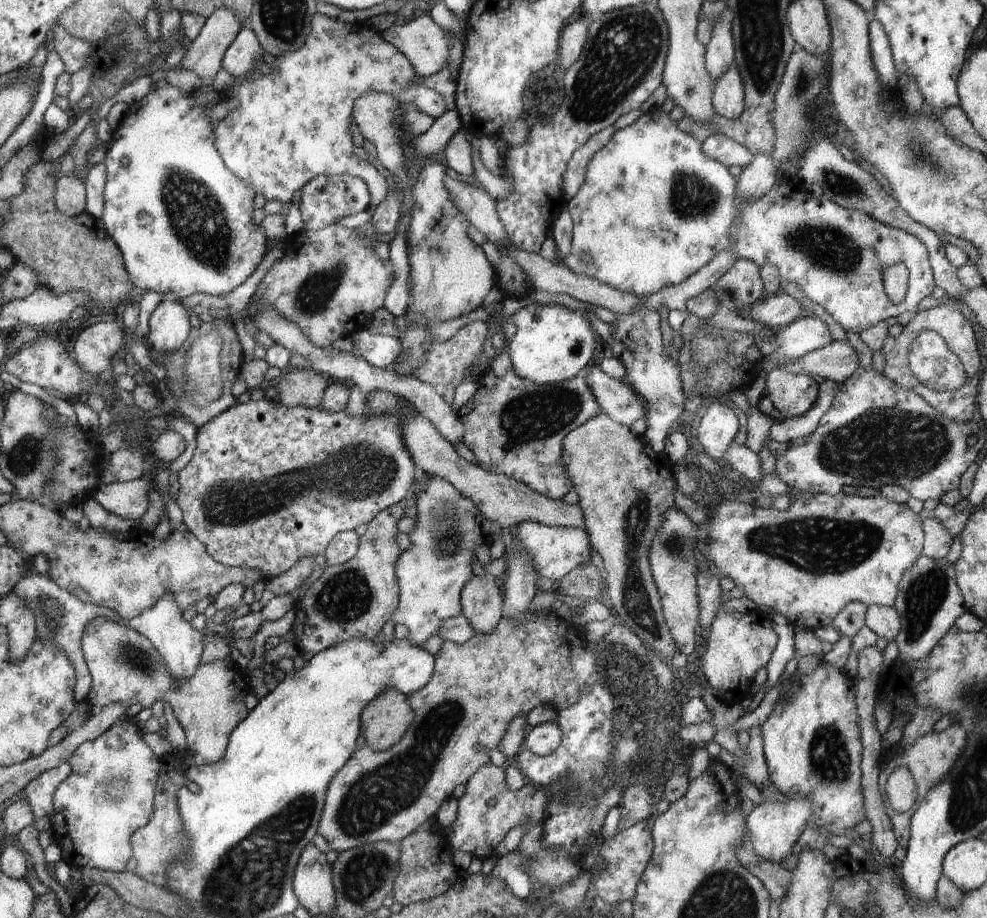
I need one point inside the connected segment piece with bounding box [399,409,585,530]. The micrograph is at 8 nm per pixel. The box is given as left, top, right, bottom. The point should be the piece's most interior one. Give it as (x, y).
(504, 501)

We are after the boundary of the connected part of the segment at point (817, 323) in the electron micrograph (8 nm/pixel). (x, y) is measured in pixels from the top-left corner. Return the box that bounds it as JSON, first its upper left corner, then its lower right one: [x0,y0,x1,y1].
[770,316,833,364]

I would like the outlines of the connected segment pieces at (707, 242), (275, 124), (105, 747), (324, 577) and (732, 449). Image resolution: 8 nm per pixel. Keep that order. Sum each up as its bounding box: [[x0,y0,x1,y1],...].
[[560,108,937,332],[215,13,447,208],[51,716,163,873],[291,503,404,663],[723,441,766,483]]

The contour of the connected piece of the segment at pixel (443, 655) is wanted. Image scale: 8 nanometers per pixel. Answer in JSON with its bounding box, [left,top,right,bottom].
[317,608,601,853]

